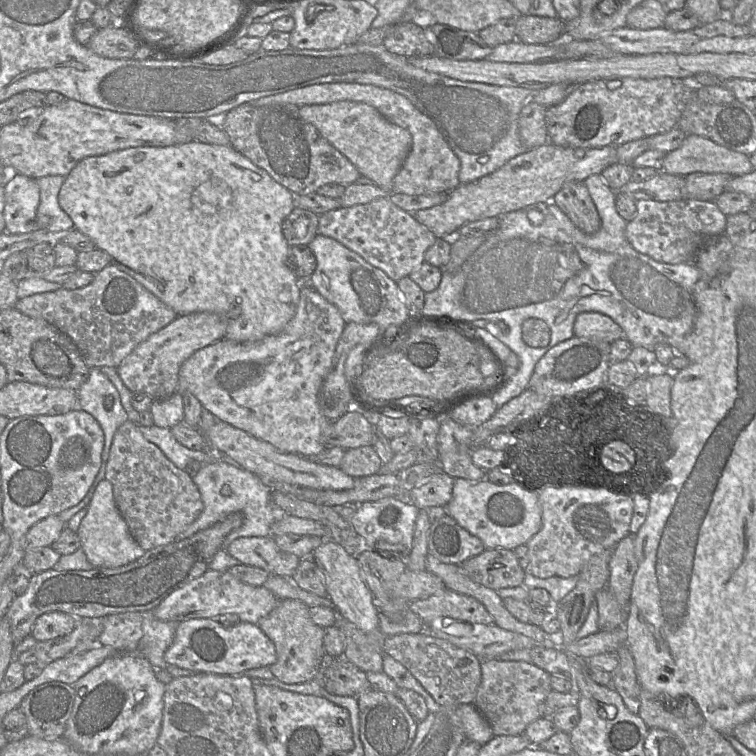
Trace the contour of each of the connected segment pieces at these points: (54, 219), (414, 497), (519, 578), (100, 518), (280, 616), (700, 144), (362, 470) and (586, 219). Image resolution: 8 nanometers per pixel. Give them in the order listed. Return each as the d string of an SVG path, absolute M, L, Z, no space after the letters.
M51 175L36 179L40 189L37 208L37 227L52 233L65 233L74 229L69 215L60 207L58 194L65 180L64 176Z
M442 470L438 471L412 488L409 492L409 501L418 509L445 507L451 499L453 486L454 478Z
M504 548L484 549L460 566L472 581L495 591L522 586L525 577L513 550Z
M106 478L97 485L77 534L81 542L80 549L95 568L120 567L139 559L146 552L130 534L128 525L116 505L112 483Z
M282 599L273 611L257 624L275 644L278 660L269 668L281 682L298 684L318 679L327 660L323 646L324 628L313 622L309 608L301 600Z
M687 135L681 146L666 154L662 170L686 176L694 172L723 173L732 177L753 170L750 157L699 135Z
M373 446L346 449L340 468L353 478L373 475L379 472L381 460Z
M583 181L565 184L554 195L552 201L583 232L594 234L600 229L599 213Z

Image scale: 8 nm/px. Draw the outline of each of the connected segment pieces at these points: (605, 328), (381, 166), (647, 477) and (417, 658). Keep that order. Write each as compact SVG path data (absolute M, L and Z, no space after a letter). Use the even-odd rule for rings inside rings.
M581 312L576 316L574 336L612 343L624 337L622 328L609 316L599 312Z
M338 101L328 104L304 105L299 107L299 114L304 121L314 125L322 137L357 168L361 177L371 179L385 190L391 190L393 179L412 147L412 136L408 130L388 121L374 107L360 102Z
M605 385L593 390L588 394L574 394L572 396L564 396L551 398L547 407L540 410L530 418L521 421L514 428L515 443L511 448L513 469L519 468L526 475L540 481L538 489L540 491L545 487L588 487L588 488L604 488L613 494L629 496L633 499L634 495L641 495L650 500L650 496L654 494L666 481L664 472L664 462L670 457L670 438L671 431L665 425L665 419L646 406L646 403L632 403L625 396L624 389L618 389Z
M428 632L386 636L382 651L406 667L440 706L474 704L482 674L480 659L470 652Z

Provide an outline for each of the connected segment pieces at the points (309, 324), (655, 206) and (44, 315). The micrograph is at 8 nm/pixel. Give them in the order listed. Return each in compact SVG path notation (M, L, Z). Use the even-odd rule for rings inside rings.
M303 282L303 284L301 284L300 299L295 314L280 332L267 335L256 341L245 343L221 339L195 351L180 367L176 392L187 392L194 395L201 402L202 406L211 412L217 419L244 430L253 437L268 442L283 452L295 453L306 458L315 456L326 448L325 429L333 422L329 421L322 414L318 400L319 390L332 364L336 346L345 328L345 324L346 322L341 316L338 308L324 298L315 288Z
M641 199L636 201L636 207L636 216L627 222L625 228L626 240L635 250L658 262L668 264L691 263L709 238L723 234L726 229L727 216L720 211L715 201Z
M112 262L84 287L73 290L61 287L33 294L19 299L15 307L25 315L47 321L67 335L89 368L117 368L138 344L178 316L175 310Z

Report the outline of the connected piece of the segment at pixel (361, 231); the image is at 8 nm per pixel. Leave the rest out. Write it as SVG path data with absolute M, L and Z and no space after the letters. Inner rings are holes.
M388 197L366 204L339 207L319 215L318 234L333 238L358 253L395 282L409 276L425 261L426 250L437 239L431 230L416 220L413 213L402 210Z

